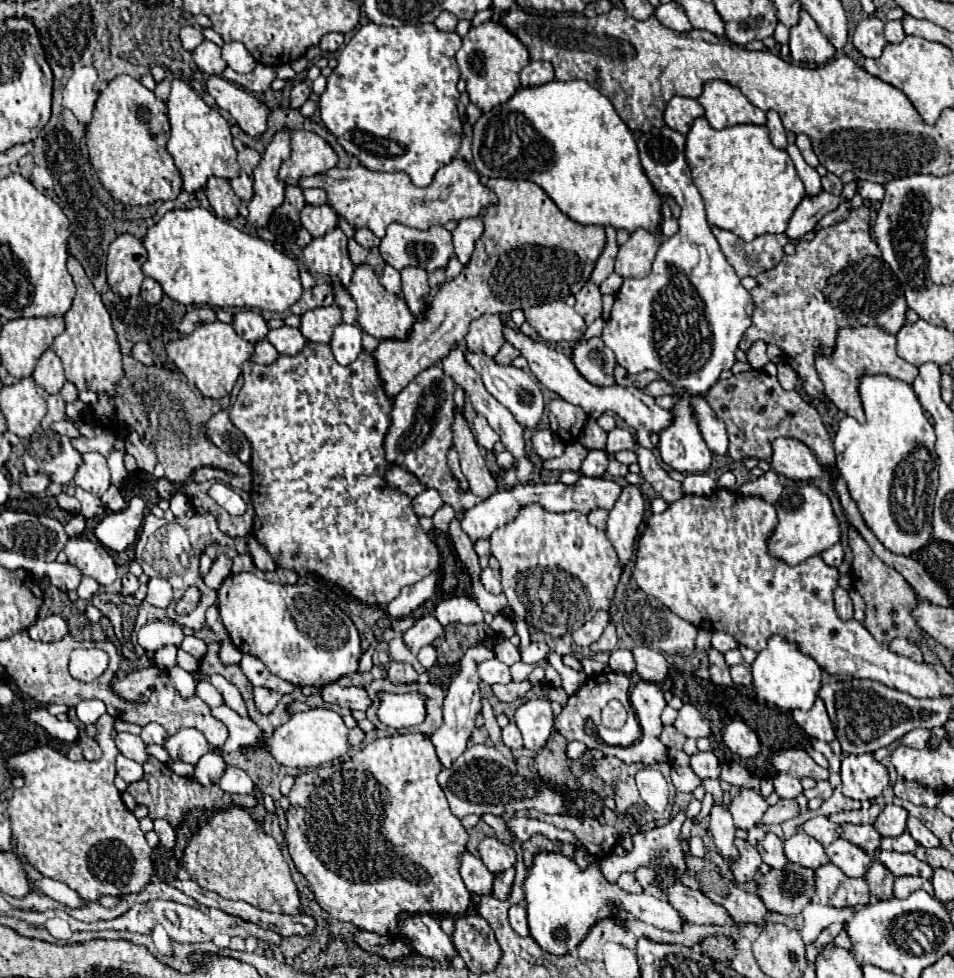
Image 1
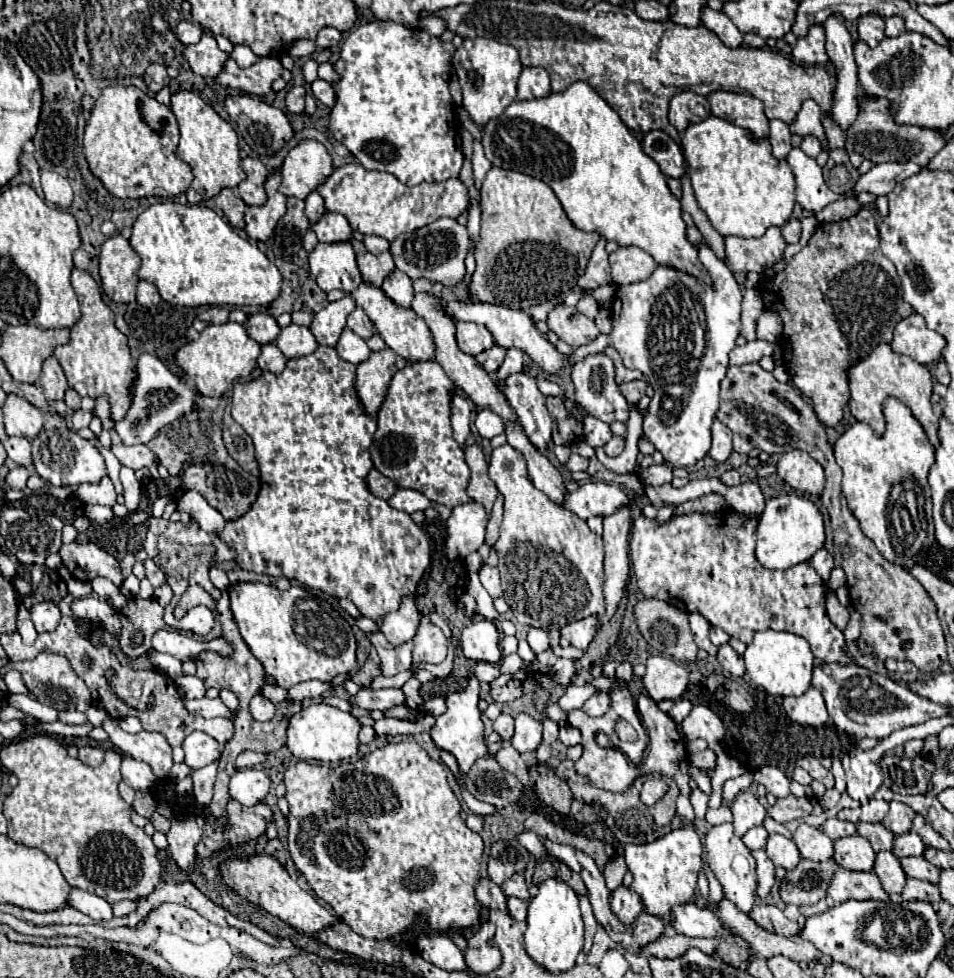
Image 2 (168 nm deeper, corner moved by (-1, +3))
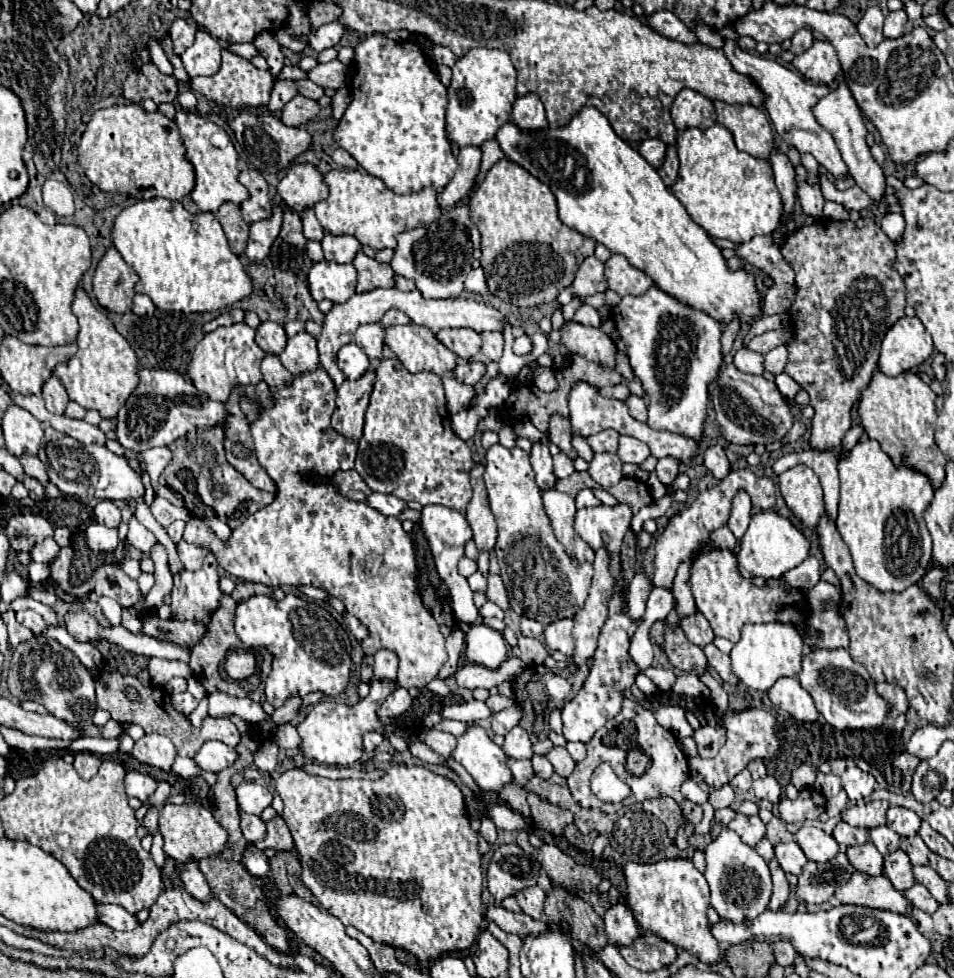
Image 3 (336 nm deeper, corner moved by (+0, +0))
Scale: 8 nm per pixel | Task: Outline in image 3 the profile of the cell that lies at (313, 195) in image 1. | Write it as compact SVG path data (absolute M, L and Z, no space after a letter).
M311 208L305 212L305 218L303 218L303 234L305 234L307 240L317 240L317 242L321 242L321 238L323 238L321 224L317 222L317 218L315 218L315 214L313 214Z

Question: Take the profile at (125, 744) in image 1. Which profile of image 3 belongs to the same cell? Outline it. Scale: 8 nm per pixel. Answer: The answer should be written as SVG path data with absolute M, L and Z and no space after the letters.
M147 734L145 738L135 742L133 756L143 764L149 764L153 768L161 768L161 770L169 772L175 762L177 752L169 738L165 738L161 734Z

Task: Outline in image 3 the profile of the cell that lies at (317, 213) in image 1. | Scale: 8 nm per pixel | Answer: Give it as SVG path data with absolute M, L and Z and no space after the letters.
M325 234L323 238L323 252L325 260L337 262L337 264L351 264L357 252L361 252L361 242L353 236L333 236Z

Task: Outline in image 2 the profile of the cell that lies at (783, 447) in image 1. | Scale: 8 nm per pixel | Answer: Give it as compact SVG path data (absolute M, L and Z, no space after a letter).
M786 451L778 461L778 475L796 491L820 495L824 487L824 469L806 451Z

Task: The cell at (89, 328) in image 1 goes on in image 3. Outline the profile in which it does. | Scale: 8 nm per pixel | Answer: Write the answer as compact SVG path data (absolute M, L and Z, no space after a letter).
M85 290L75 292L73 300L73 314L79 320L79 336L77 336L77 354L67 362L55 368L55 376L65 386L69 400L77 402L85 410L93 408L103 418L115 418L119 408L131 396L131 392L139 384L137 376L137 356L129 342L115 330L113 322L107 318L105 310L97 308Z

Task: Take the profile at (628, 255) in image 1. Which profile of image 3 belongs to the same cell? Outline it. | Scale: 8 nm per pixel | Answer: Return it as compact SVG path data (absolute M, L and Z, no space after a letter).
M613 254L605 262L605 276L609 284L607 288L617 292L619 296L641 296L653 286L653 280L645 272L633 268L627 258L619 254Z

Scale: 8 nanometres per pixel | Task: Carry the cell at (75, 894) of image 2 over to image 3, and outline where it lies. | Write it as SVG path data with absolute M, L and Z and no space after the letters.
M101 904L99 906L101 922L111 926L113 930L135 930L139 926L139 920L135 914L129 914L123 906L113 904Z

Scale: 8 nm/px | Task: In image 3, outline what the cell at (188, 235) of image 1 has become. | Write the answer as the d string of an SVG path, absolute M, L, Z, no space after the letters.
M167 198L139 200L119 212L111 242L139 274L135 290L147 294L161 310L215 312L241 302L253 290L241 260L229 250L223 228L211 212L189 214L181 202Z

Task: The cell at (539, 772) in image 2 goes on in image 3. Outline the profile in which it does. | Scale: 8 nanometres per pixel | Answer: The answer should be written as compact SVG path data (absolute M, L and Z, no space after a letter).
M533 794L527 796L527 804L531 806L533 822L553 836L561 836L565 826L573 822L573 816L569 814L569 810L561 810L559 806L549 806L547 802L533 798Z

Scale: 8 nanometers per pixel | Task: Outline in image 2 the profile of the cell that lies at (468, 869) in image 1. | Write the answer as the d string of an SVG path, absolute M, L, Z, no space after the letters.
M488 877L478 879L476 899L488 909L506 909L506 895L502 895L502 889Z

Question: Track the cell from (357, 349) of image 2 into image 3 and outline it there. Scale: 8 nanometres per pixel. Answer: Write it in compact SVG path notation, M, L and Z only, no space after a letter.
M347 344L337 352L337 366L347 380L357 380L371 368L371 362L357 344Z

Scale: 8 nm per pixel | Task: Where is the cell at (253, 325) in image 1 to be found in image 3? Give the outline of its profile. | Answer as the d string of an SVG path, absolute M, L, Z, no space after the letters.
M263 322L257 328L257 338L255 340L261 346L261 350L265 350L267 354L281 354L285 350L285 344L287 344L287 334L285 334L281 324Z

